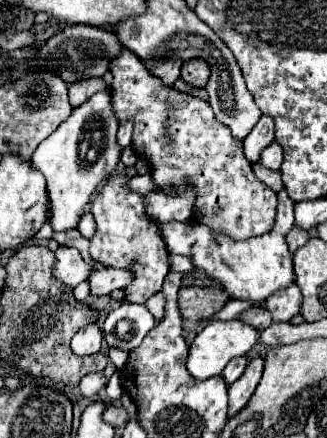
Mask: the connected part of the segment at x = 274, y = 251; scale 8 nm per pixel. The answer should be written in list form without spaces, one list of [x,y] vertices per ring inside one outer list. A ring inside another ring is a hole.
[[[281,189],[279,193],[279,207],[277,207],[277,219],[275,227],[261,235],[251,237],[247,241],[231,241],[227,237],[217,237],[209,233],[207,227],[185,227],[185,237],[163,237],[165,247],[171,255],[183,255],[189,257],[193,263],[193,269],[203,271],[209,279],[219,283],[231,299],[249,301],[251,305],[261,305],[269,299],[269,295],[287,289],[295,283],[293,273],[293,261],[289,257],[289,249],[285,243],[285,235],[293,227],[293,201]],[[213,237],[213,241],[211,241]]]

